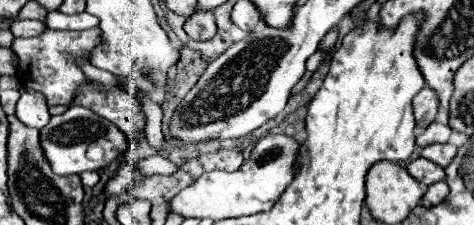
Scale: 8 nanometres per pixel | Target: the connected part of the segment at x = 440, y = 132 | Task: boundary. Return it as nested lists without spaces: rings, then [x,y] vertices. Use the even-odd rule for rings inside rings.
[[[432,122],[432,124],[416,138],[416,144],[418,144],[420,148],[424,148],[424,146],[430,146],[430,144],[434,144],[434,142],[448,142],[448,136],[450,136],[450,134],[452,134],[452,128],[450,128],[450,126]]]

